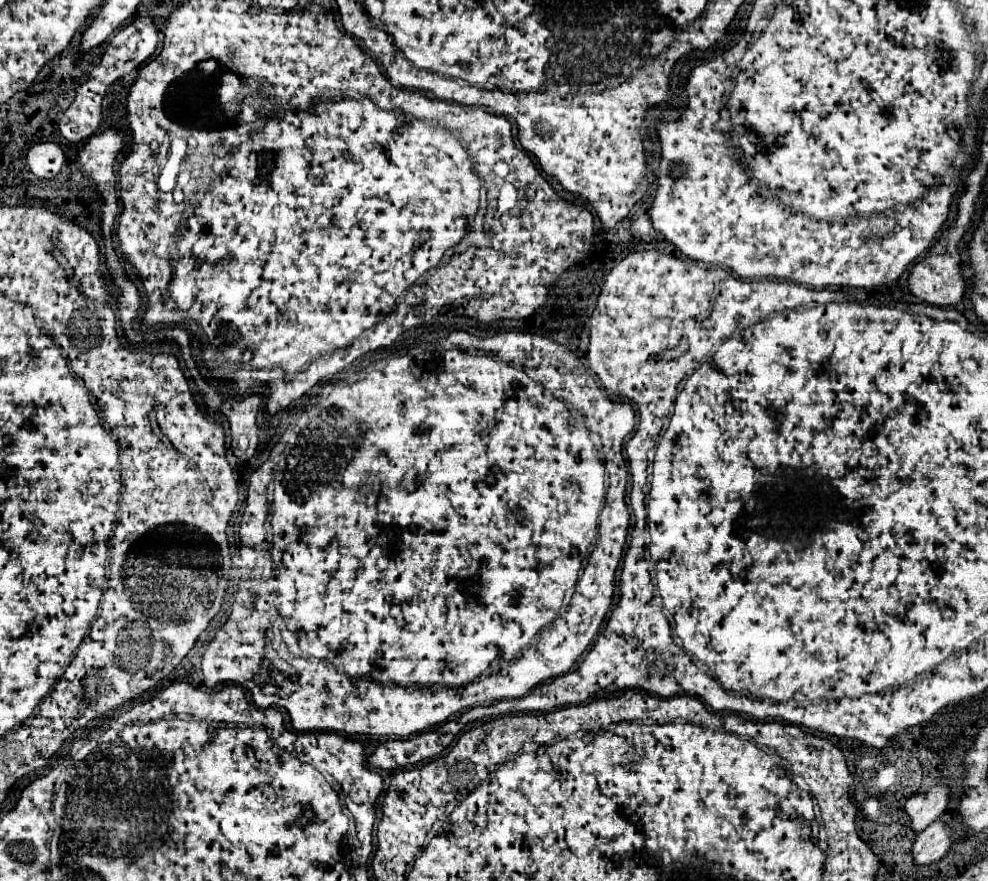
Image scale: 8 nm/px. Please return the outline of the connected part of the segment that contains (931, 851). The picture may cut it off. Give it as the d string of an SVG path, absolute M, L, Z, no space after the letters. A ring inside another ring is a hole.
M937 820L917 836L915 846L913 846L915 862L917 864L931 864L935 860L941 860L947 854L951 844L953 844L951 828L945 822Z

